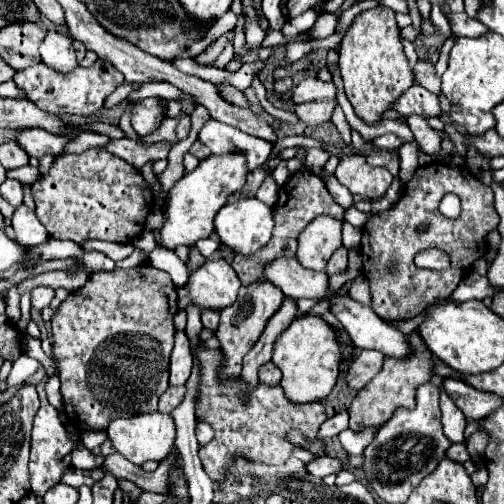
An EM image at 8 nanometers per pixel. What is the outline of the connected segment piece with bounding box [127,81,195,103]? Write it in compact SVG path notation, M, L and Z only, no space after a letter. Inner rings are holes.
M150 81L144 83L139 90L136 90L127 98L127 101L143 100L149 97L161 97L166 100L174 100L178 98L187 99L195 103L195 99L190 94L187 94L176 86L167 82Z

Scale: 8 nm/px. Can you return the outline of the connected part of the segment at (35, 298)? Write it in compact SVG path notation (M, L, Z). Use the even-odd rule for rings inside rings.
M39 286L39 288L35 288L35 290L31 292L31 306L37 308L37 310L43 310L43 308L47 308L47 306L51 304L53 296L55 296L55 290L53 290L53 288Z

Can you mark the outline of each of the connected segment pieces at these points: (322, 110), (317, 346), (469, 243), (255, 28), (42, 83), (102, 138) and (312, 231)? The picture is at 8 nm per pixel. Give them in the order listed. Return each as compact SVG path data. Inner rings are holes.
M305 102L305 104L295 106L295 114L307 126L317 128L317 126L321 126L321 124L331 120L333 108L335 108L335 104L327 104L327 102Z
M299 316L275 342L271 360L283 372L281 384L289 400L295 400L299 404L323 400L333 390L341 364L341 346L337 342L337 332L321 316Z
M431 162L427 166L417 168L413 178L405 184L405 192L403 192L401 200L391 210L373 214L363 228L363 240L361 240L363 274L365 274L365 278L369 280L369 286L371 286L375 314L385 318L385 320L407 320L407 318L415 318L417 314L421 314L435 300L447 298L457 288L461 278L445 278L445 272L417 268L415 262L413 262L415 254L425 250L425 248L439 248L439 250L449 254L451 268L467 270L467 268L473 266L475 260L479 260L487 252L485 236L487 236L487 232L495 230L497 224L499 224L499 214L495 210L491 186L479 182L473 174L469 174L467 168L449 168L447 164L441 164L441 162ZM447 192L453 192L461 198L463 210L461 210L461 216L457 220L449 220L439 212L439 202ZM421 224L427 226L423 232L419 230Z
M247 24L245 36L247 36L247 44L251 46L253 52L259 52L263 48L261 42L265 40L265 32L263 32L263 28L259 28L259 24Z
M99 60L91 68L77 66L69 74L61 74L61 72L49 68L47 64L39 62L39 64L19 70L15 74L15 84L25 90L27 98L31 102L35 102L43 112L49 112L49 114L65 114L65 112L81 114L81 116L95 114L103 106L107 96L111 92L115 92L115 88L121 86L123 82L125 82L123 74L107 60Z
M82 132L73 142L65 146L62 154L81 154L91 147L105 146L111 139L103 134Z
M321 214L307 224L307 228L299 236L297 260L311 270L323 272L331 252L341 246L341 226L343 220Z

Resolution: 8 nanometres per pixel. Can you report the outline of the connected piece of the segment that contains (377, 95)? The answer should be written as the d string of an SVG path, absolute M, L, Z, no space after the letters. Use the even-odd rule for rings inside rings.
M375 6L363 10L355 16L349 30L345 32L339 44L339 68L345 86L345 94L355 108L355 114L361 116L367 124L373 124L381 118L385 110L409 88L415 84L413 72L409 68L407 56L403 52L403 42L399 26L395 22L395 12L387 6Z

